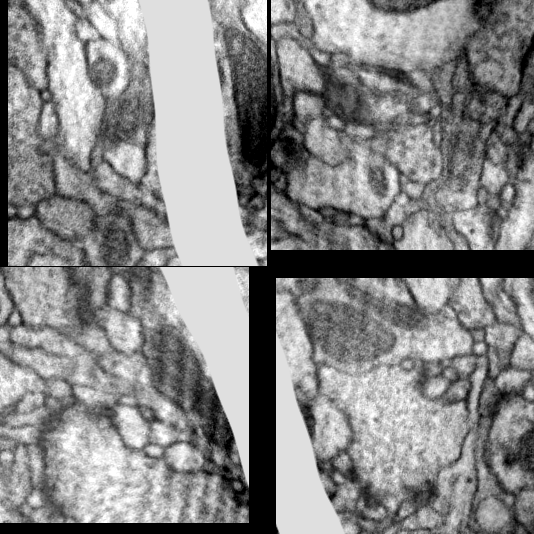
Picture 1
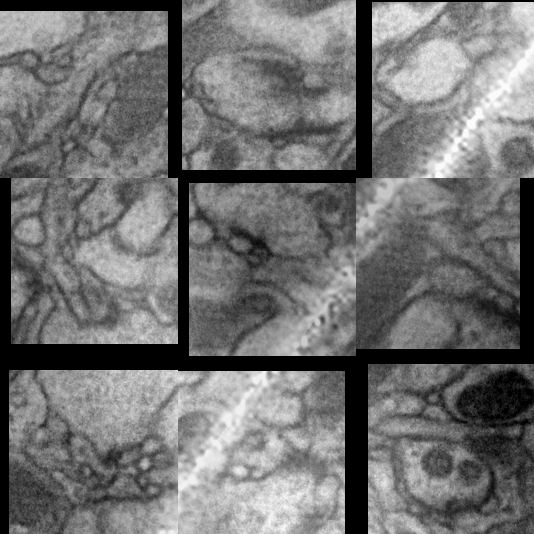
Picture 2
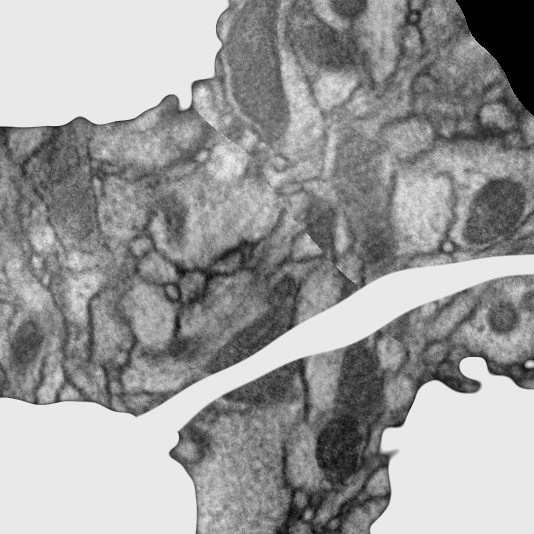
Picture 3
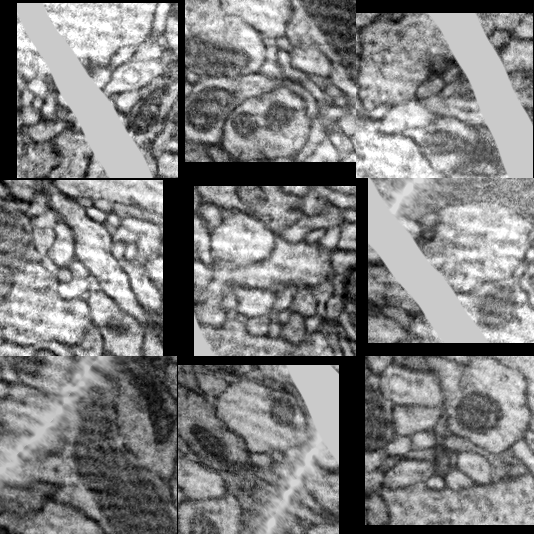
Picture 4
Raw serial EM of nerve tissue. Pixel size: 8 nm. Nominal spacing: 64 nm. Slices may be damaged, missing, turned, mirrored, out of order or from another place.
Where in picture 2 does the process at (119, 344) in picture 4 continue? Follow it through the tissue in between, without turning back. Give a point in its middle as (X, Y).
(24, 176)

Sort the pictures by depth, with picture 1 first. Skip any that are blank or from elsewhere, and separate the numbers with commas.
1, 3, 2, 4

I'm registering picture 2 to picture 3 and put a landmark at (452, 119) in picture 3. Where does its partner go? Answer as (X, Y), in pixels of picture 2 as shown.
(495, 289)

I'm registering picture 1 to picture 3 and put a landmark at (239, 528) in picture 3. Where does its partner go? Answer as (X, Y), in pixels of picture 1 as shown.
(402, 471)

